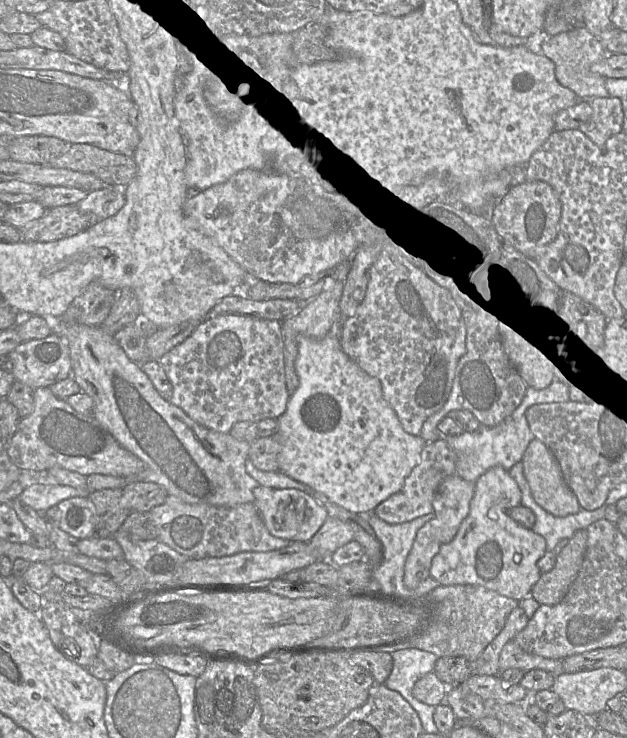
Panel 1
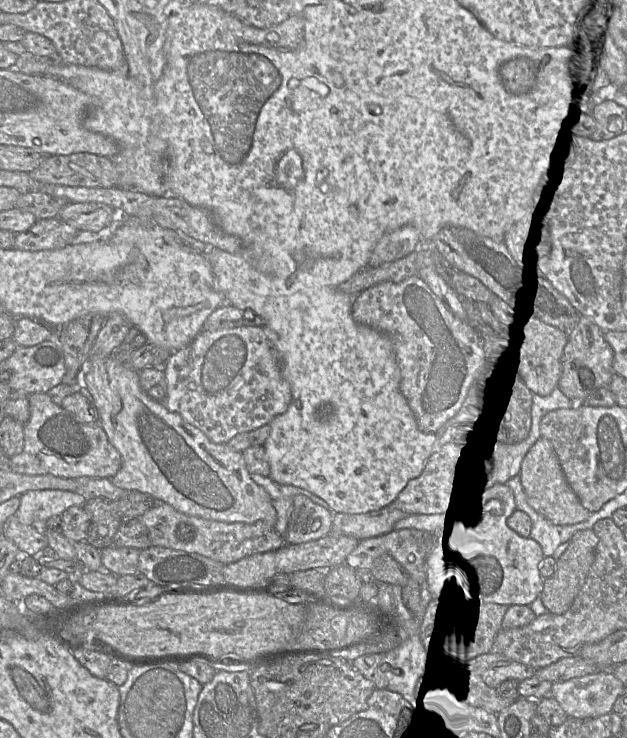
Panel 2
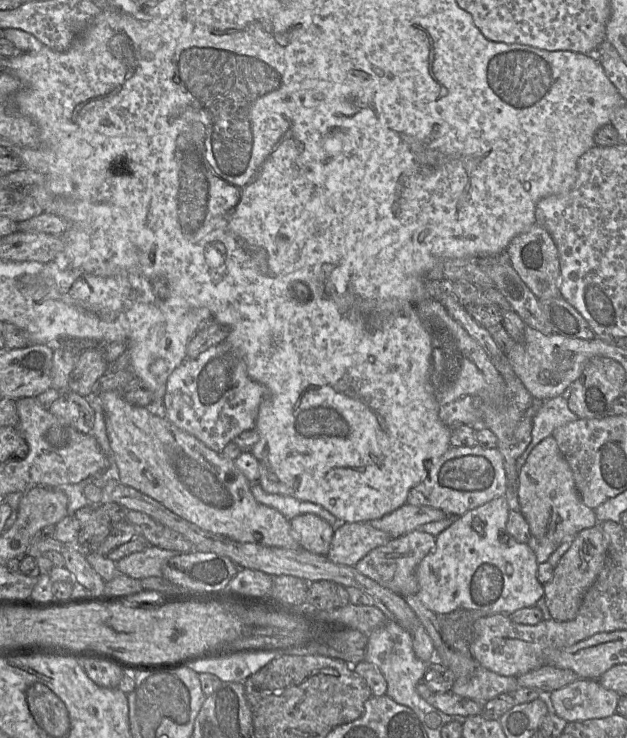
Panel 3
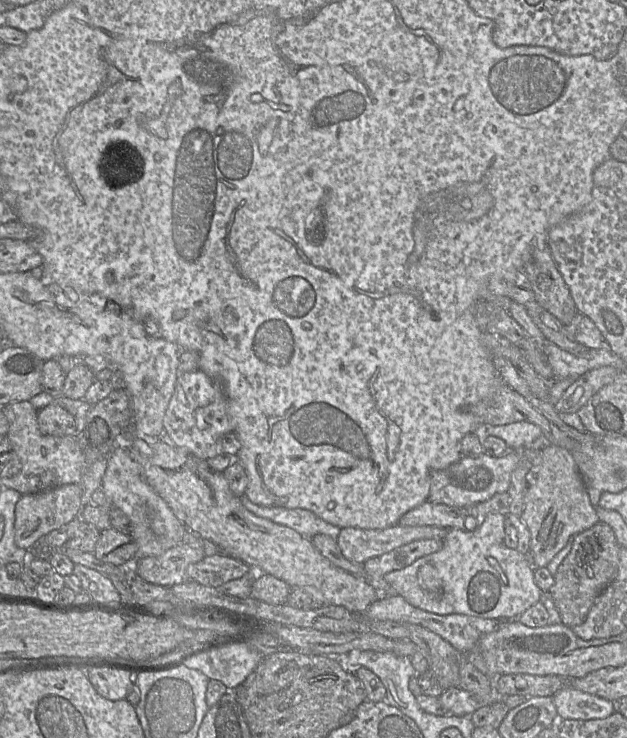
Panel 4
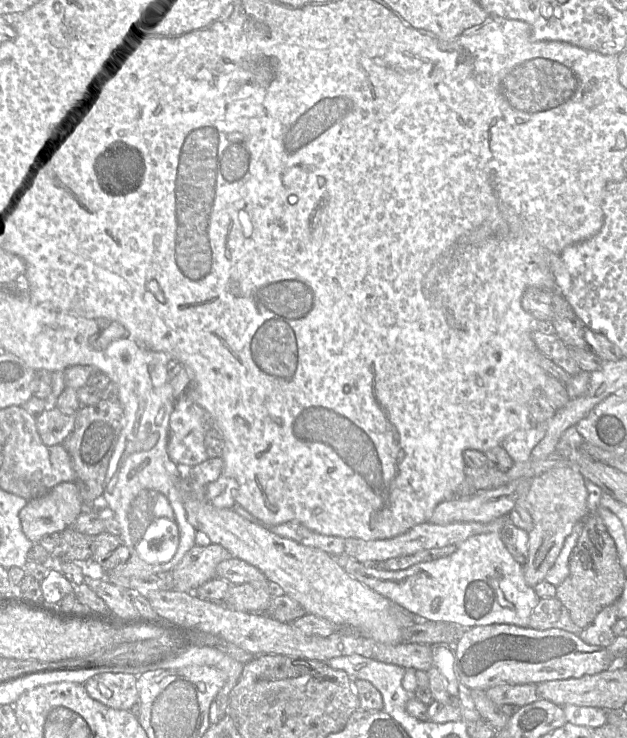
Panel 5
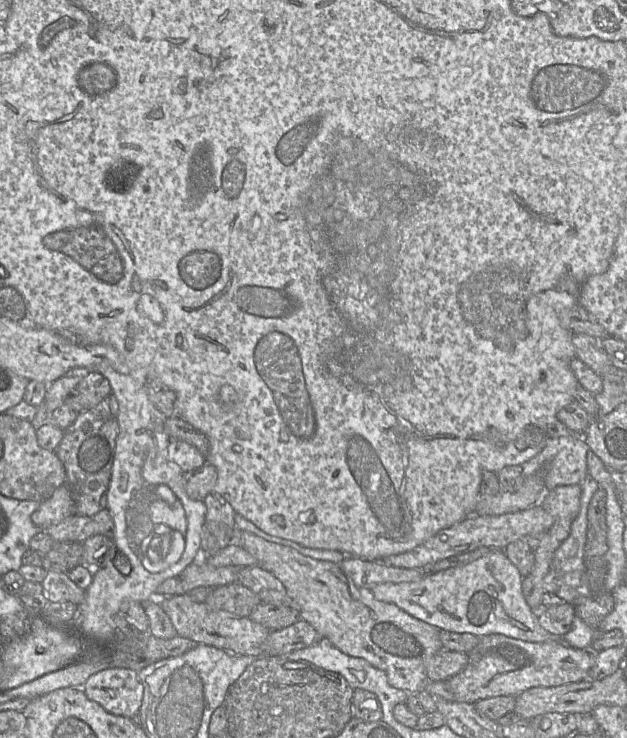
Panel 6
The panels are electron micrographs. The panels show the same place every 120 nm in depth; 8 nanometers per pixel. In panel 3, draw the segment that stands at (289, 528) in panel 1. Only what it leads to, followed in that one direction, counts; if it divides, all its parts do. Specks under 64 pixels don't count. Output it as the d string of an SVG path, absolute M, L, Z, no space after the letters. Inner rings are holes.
M310 513L294 517L290 520L290 526L301 548L312 554L328 554L335 527Z

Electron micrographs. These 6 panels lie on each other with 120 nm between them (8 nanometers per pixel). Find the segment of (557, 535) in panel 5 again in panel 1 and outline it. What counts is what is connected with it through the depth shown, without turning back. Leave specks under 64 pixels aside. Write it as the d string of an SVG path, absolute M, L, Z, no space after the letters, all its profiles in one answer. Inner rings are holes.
M534 438L523 458L524 476L536 503L557 517L576 514L581 509L575 493L565 482L557 459L551 450Z

